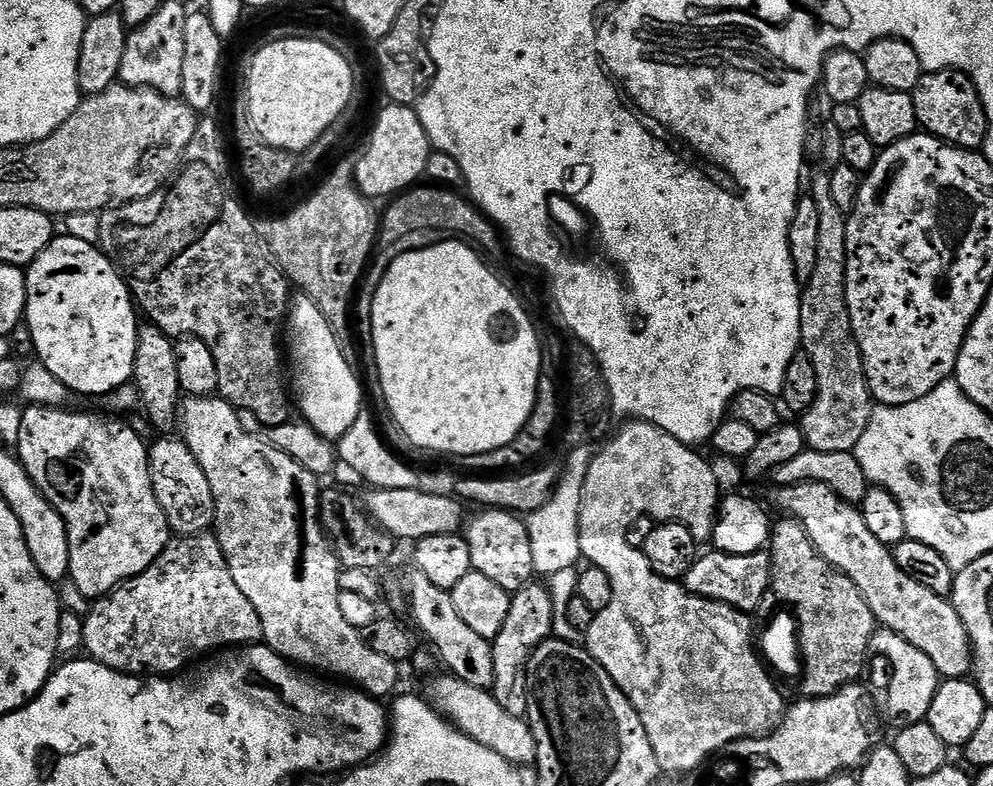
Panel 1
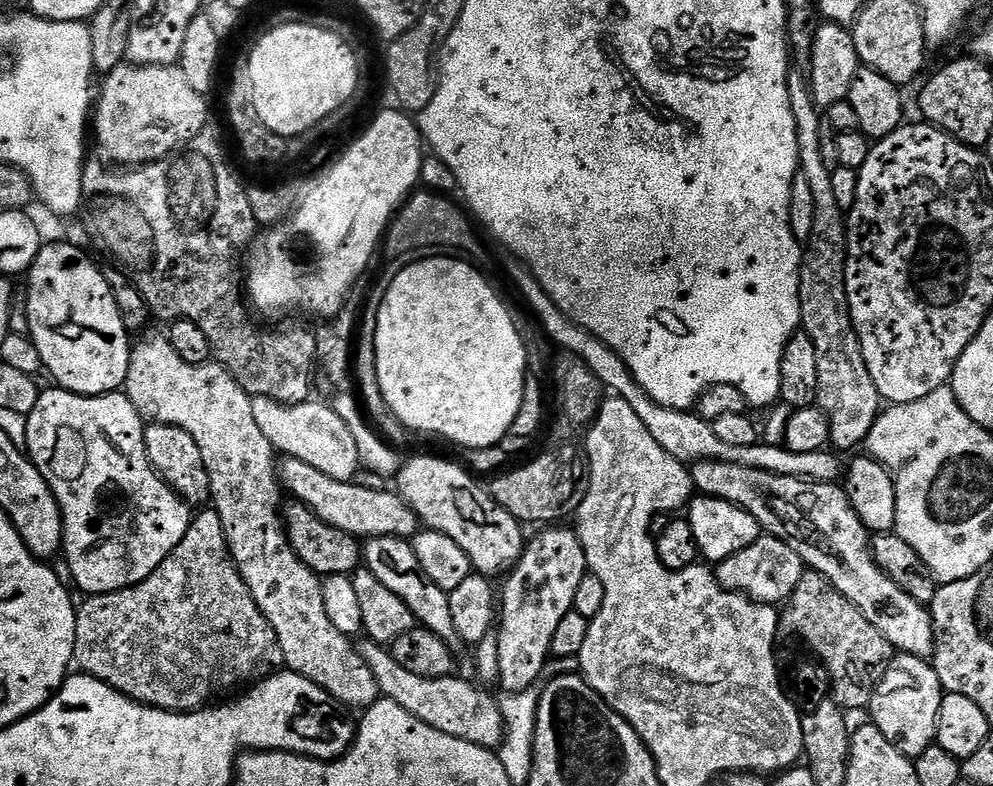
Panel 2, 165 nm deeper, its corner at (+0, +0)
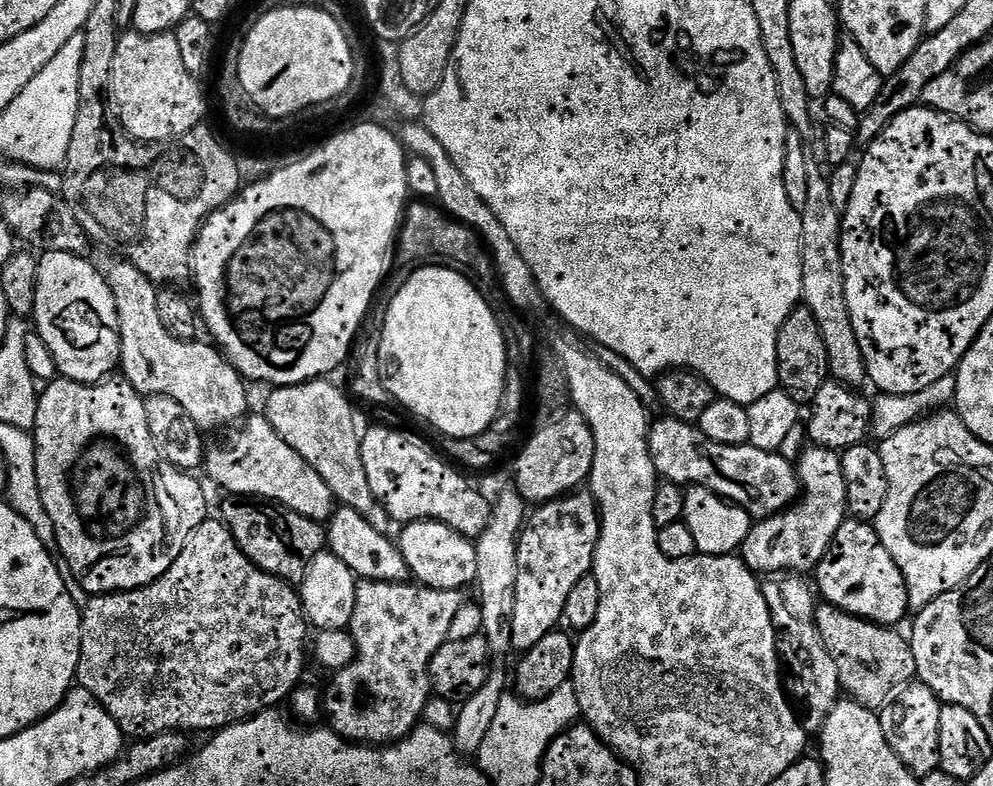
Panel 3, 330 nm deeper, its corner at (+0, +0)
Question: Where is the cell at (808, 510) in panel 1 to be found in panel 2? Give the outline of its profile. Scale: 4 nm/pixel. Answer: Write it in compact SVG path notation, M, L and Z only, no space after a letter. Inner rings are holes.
M700 460L691 465L693 489L701 496L713 496L719 500L728 500L734 506L746 510L760 523L761 529L767 535L786 542L804 559L805 565L811 571L821 572L841 592L850 603L856 607L892 644L897 653L905 656L917 656L923 660L931 657L936 648L936 635L932 625L932 613L925 605L919 604L898 582L894 582L876 565L872 556L870 533L862 526L858 514L854 514L854 506L850 506L848 495L839 483L820 484L817 480L802 480L798 476L779 476L766 470L754 470L750 466L738 466L734 462L718 462L717 460Z

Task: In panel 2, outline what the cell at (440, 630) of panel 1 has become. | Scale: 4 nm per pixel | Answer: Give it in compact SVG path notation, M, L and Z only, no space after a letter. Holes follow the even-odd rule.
M398 536L371 537L362 548L362 564L371 570L378 582L382 582L382 586L386 586L386 590L398 594L398 598L406 602L419 627L430 629L438 634L438 638L453 646L461 643L460 635L454 630L454 618L450 615L448 593L432 583L430 574L422 570L422 562L418 562L418 554L414 554L407 539Z

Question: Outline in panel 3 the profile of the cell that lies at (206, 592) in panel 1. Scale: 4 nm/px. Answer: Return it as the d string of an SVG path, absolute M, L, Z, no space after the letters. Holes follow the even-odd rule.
M205 518L190 534L190 538L176 555L176 561L172 563L170 570L166 570L166 574L159 576L154 583L144 588L136 588L132 592L113 592L91 597L82 611L80 621L82 622L82 646L75 683L86 689L116 719L125 737L136 740L147 740L148 737L163 732L212 734L221 728L229 728L232 724L249 720L259 712L275 709L280 706L276 704L282 703L283 700L285 703L301 683L300 675L304 672L304 652L306 656L306 649L310 644L310 625L304 614L304 603L300 601L299 591L286 581L279 580L277 576L266 574L254 562L250 562L250 558L242 554L238 542L219 518Z

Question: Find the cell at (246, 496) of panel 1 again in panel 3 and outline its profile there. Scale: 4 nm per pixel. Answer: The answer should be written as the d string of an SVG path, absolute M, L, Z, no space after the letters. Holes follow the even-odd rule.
M112 259L116 260L103 265L102 275L114 294L115 309L118 310L119 367L123 379L145 398L174 398L174 402L182 405L182 410L190 414L190 418L201 430L220 428L223 424L235 425L249 411L244 377L224 357L224 353L211 343L208 345L196 340L179 340L167 333L166 326L159 320L157 285L128 260Z

